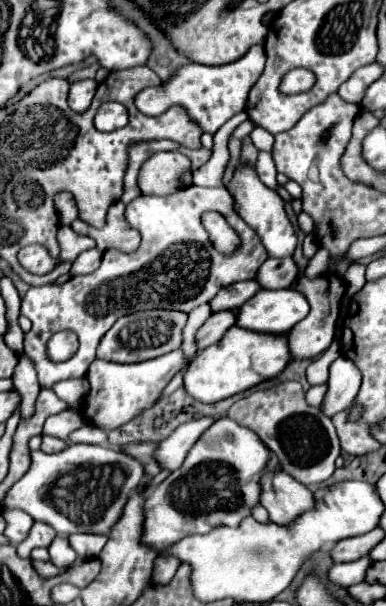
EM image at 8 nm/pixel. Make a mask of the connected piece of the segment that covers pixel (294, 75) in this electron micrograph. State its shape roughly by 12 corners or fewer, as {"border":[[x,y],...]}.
{"border":[[290,70],[280,84],[284,94],[296,94],[312,84],[310,70]]}

